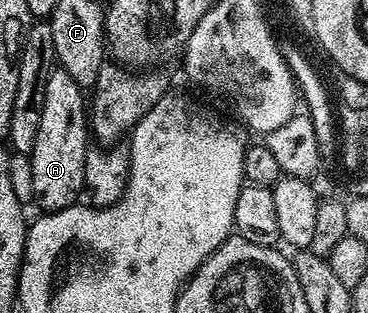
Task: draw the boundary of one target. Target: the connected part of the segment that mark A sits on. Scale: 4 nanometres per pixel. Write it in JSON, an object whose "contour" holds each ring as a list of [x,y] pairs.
{"contour":[[[54,69],[49,76],[49,84],[45,84],[45,104],[41,108],[41,128],[37,128],[37,140],[33,144],[33,152],[29,156],[33,168],[33,202],[43,212],[63,210],[66,206],[74,206],[84,193],[83,173],[85,172],[86,154],[89,149],[89,106],[85,101],[84,87],[69,76],[69,72]]]}

